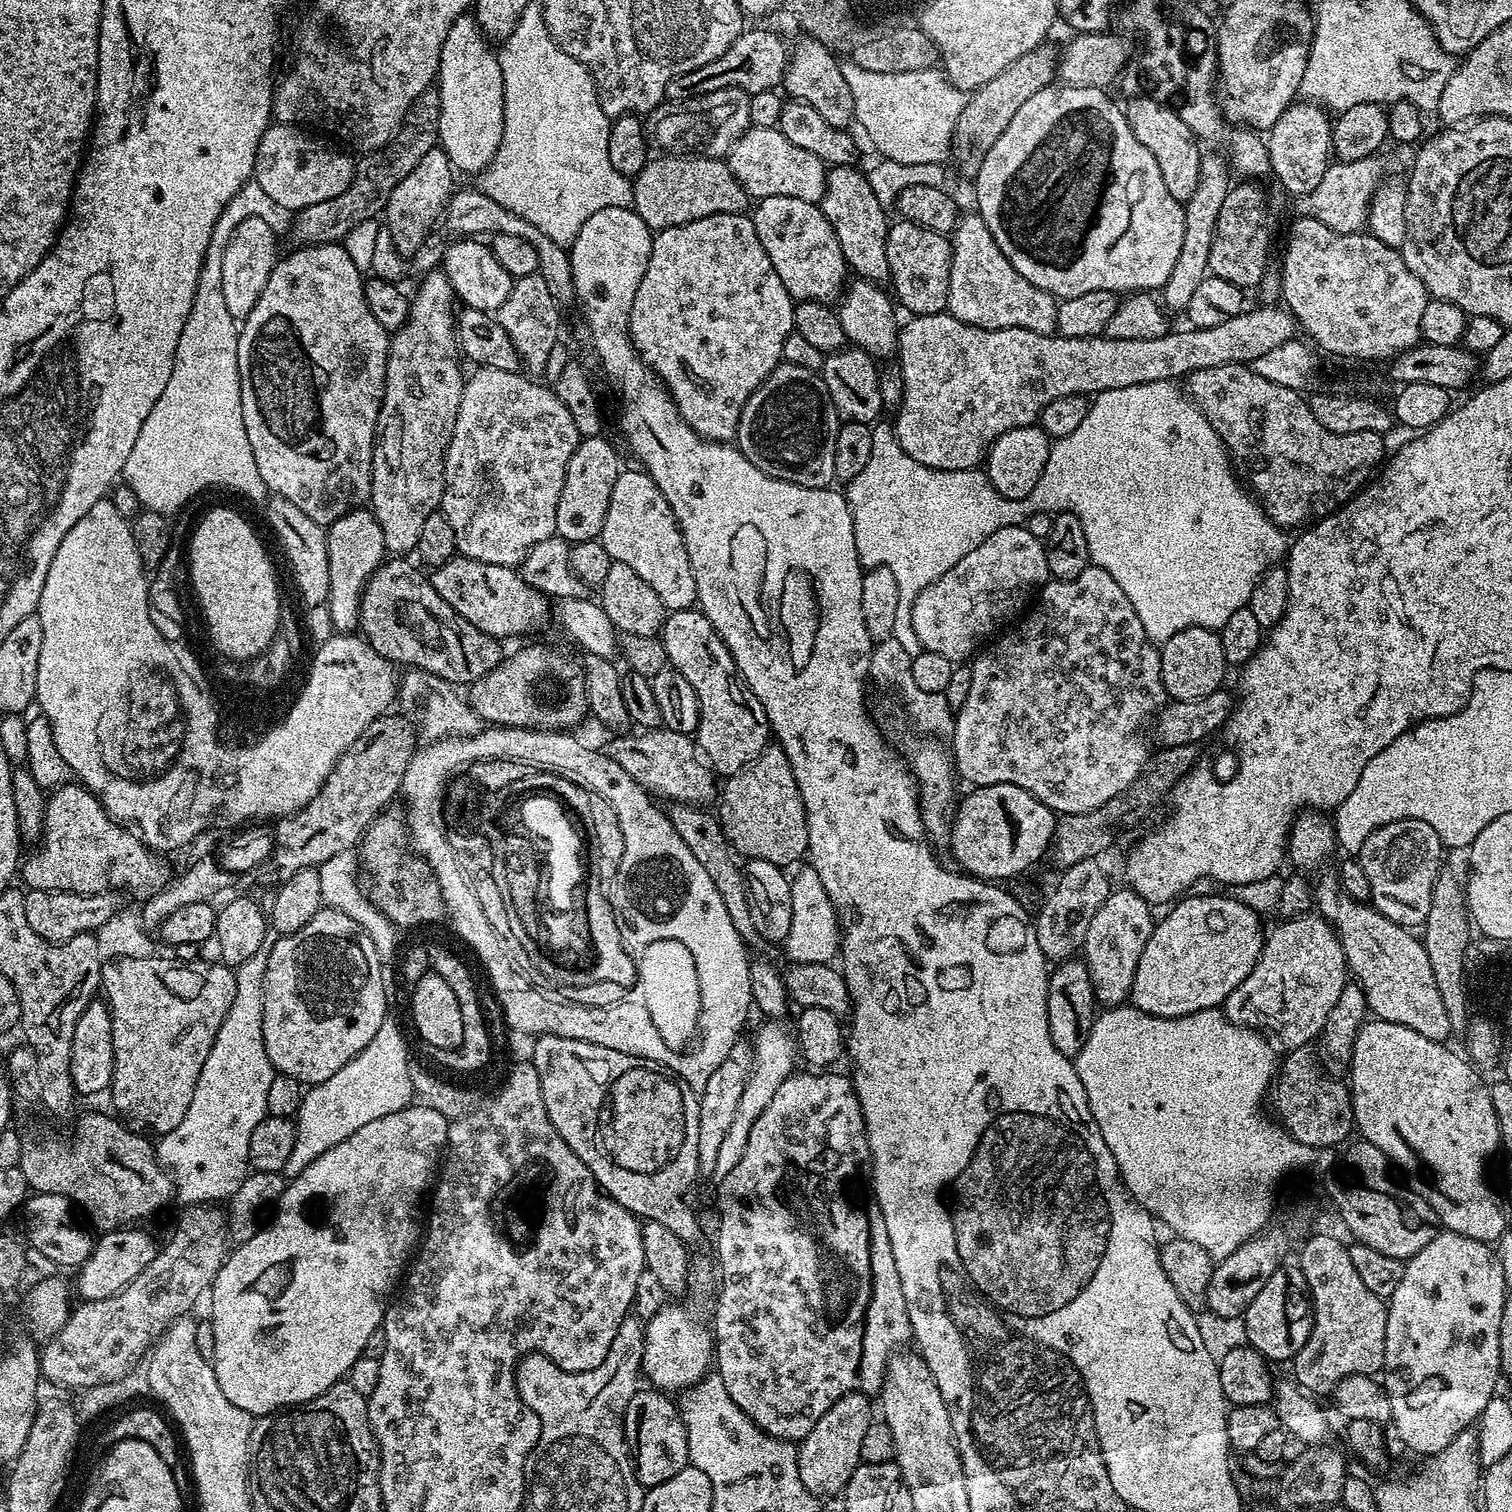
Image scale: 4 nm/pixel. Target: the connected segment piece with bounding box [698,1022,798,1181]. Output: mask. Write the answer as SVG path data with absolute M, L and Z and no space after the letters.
M764 1022L764 1025L756 1032L756 1041L752 1048L745 1042L738 1042L726 1054L726 1062L710 1074L709 1081L704 1083L704 1087L699 1089L698 1099L698 1162L699 1171L713 1172L717 1181L726 1178L738 1162L742 1162L742 1154L746 1151L746 1141L750 1138L750 1130L754 1130L754 1122L758 1122L762 1110L770 1106L774 1094L778 1091L778 1086L786 1082L786 1078L792 1075L798 1064L798 1050L794 1045L794 1036L791 1031L783 1028L784 1024L780 1022Z

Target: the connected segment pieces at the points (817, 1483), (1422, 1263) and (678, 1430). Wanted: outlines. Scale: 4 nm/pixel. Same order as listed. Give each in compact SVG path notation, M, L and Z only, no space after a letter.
M859 1390L848 1392L814 1424L797 1449L799 1477L804 1488L816 1498L839 1495L852 1477L854 1469L861 1463L862 1441L870 1425L874 1423L872 1404L865 1393Z
M1441 1230L1437 1232L1434 1242L1430 1246L1422 1246L1418 1254L1414 1254L1404 1265L1402 1282L1398 1282L1398 1290L1394 1290L1392 1299L1387 1301L1388 1321L1386 1322L1386 1354L1384 1355L1384 1367L1382 1369L1382 1383L1386 1394L1390 1398L1390 1410L1392 1411L1391 1427L1396 1427L1400 1440L1412 1452L1417 1452L1420 1458L1438 1455L1458 1434L1469 1431L1477 1423L1486 1404L1492 1396L1497 1395L1496 1383L1502 1380L1500 1371L1500 1355L1498 1354L1498 1326L1502 1326L1502 1306L1506 1295L1504 1271L1499 1255L1494 1251L1491 1243L1466 1238L1457 1232Z
M651 1386L641 1387L634 1398L630 1398L624 1411L624 1440L636 1470L636 1480L645 1489L666 1482L666 1478L674 1478L678 1470L689 1467L688 1431L677 1401Z

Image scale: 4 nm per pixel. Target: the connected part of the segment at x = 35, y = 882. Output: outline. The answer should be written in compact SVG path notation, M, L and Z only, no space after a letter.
M61 784L47 797L44 834L36 853L25 859L22 876L41 894L73 892L74 894L120 894L125 888L139 898L158 894L169 884L174 872L168 869L163 855L153 852L135 831L115 821L104 811L98 797L83 784Z

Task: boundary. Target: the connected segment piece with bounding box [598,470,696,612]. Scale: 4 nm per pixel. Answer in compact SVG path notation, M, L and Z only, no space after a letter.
M621 471L618 482L614 482L610 510L606 510L606 522L598 539L613 561L630 566L658 594L668 612L686 610L696 604L694 570L686 554L680 523L647 472Z

